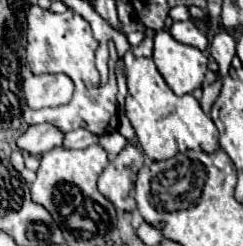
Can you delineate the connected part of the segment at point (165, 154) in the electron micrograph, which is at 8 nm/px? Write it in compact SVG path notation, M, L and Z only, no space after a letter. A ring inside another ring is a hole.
M146 38L142 46L130 48L124 54L126 78L128 78L128 98L126 98L126 116L138 136L138 142L144 154L150 160L168 160L178 154L180 144L184 150L204 150L214 152L218 148L218 130L210 116L206 116L192 94L176 96L152 60L152 38ZM144 48L144 52L142 52Z

